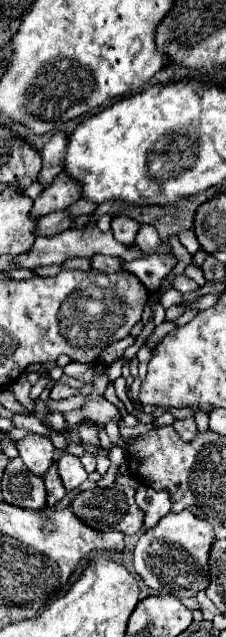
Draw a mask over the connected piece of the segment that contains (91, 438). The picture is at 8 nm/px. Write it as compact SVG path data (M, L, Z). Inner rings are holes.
M82 424L78 432L80 432L80 438L82 438L82 444L92 444L92 446L100 448L98 426L96 426L96 424Z

